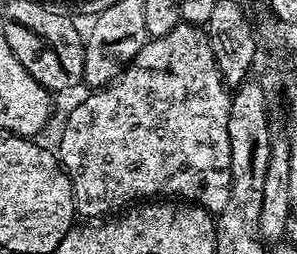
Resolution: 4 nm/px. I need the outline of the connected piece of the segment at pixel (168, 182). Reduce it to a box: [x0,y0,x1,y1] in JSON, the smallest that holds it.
[56,22,231,218]

